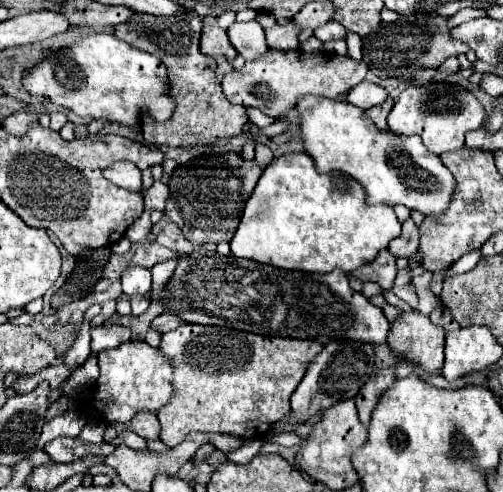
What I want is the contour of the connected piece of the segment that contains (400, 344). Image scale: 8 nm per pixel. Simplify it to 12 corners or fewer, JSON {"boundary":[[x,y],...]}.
{"boundary":[[401,310],[391,350],[427,372],[443,366],[445,330],[419,310]]}

